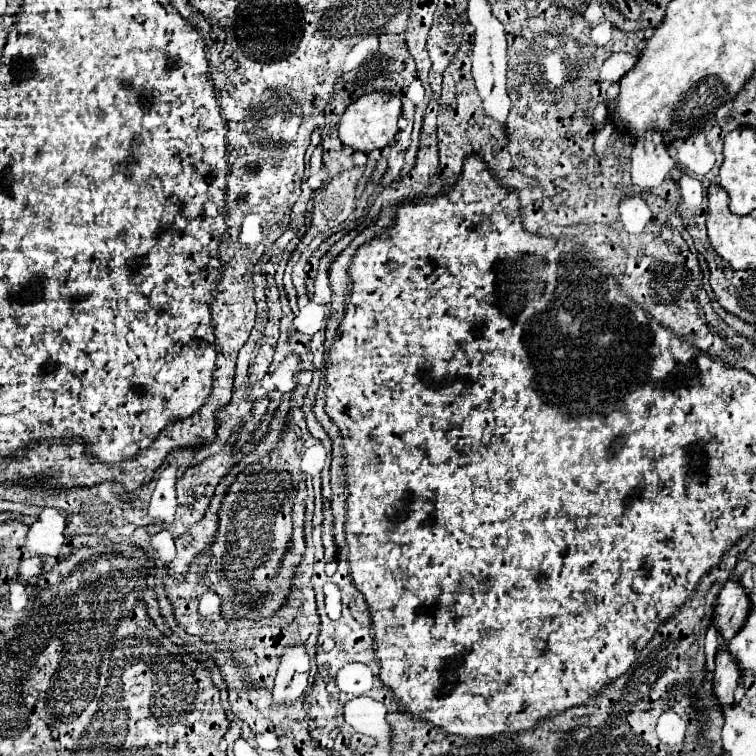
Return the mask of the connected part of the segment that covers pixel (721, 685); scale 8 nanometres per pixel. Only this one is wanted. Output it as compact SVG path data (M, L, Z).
M724 647L716 655L716 669L714 669L714 695L718 699L718 707L724 711L726 707L734 705L734 689L740 681L738 663L732 659L728 649Z

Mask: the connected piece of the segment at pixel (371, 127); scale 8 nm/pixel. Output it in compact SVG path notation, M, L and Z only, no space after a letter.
M386 91L366 93L366 95L358 97L354 103L350 103L348 109L344 111L340 125L338 125L340 141L344 145L348 145L352 151L362 151L362 153L370 153L374 149L384 149L386 145L390 145L394 141L394 135L398 133L400 113L402 113L402 103L396 95L386 93Z

